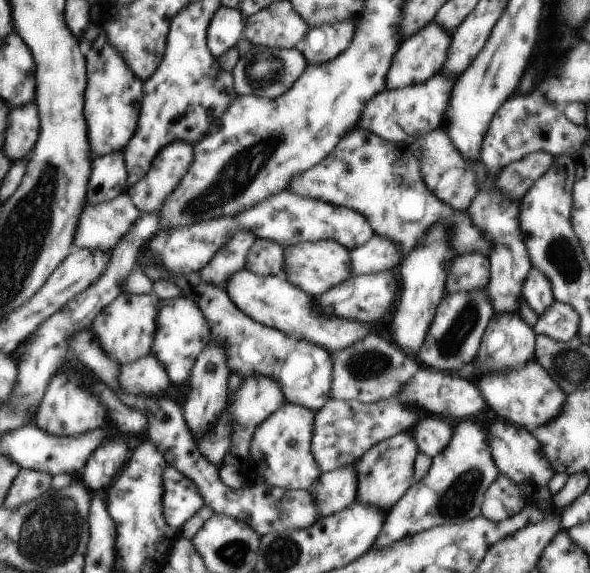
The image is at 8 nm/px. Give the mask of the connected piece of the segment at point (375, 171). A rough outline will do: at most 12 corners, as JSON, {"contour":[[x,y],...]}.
{"contour":[[358,127],[288,190],[361,213],[402,261],[433,226],[492,241],[429,190],[418,158]]}

